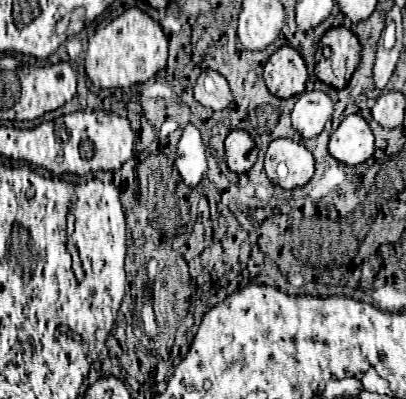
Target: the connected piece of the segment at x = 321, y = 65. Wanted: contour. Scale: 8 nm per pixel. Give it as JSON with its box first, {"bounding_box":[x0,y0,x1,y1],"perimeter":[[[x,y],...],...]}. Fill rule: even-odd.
{"bounding_box":[315,27,361,89],"perimeter":[[[333,27],[321,37],[315,61],[317,79],[329,87],[343,89],[361,61],[361,43],[349,29]]]}

